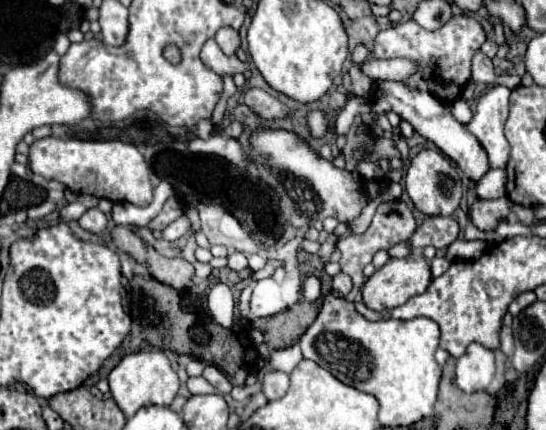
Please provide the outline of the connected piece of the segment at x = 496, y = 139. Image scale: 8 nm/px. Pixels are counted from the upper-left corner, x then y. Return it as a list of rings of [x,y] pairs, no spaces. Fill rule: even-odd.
[[[493,86],[479,98],[471,122],[465,124],[487,152],[491,168],[505,168],[509,160],[509,142],[503,134],[509,114],[509,94],[511,90],[507,86]]]

